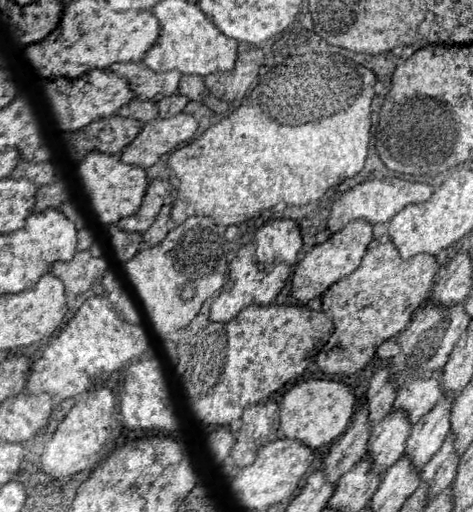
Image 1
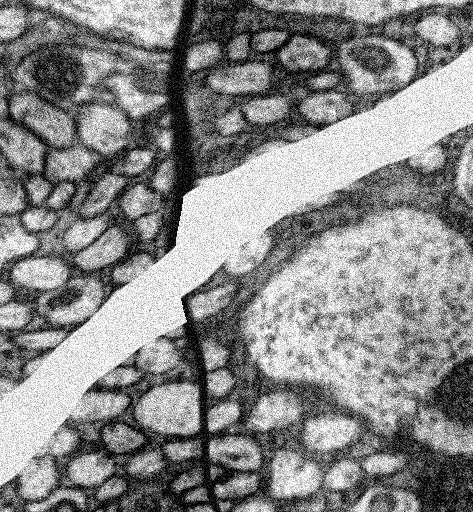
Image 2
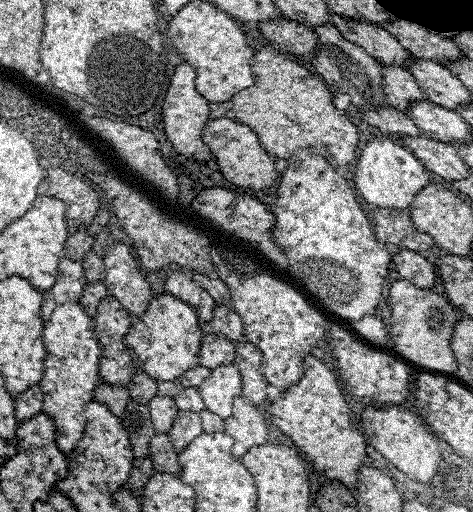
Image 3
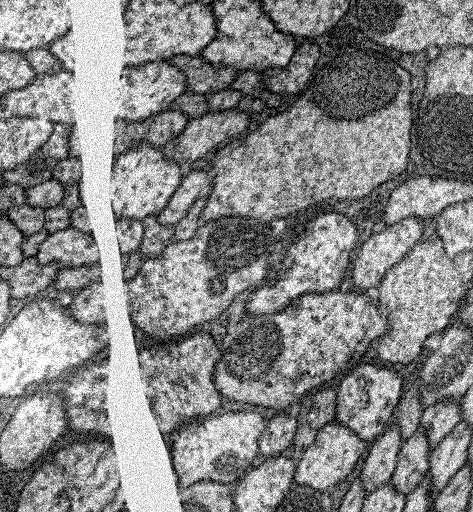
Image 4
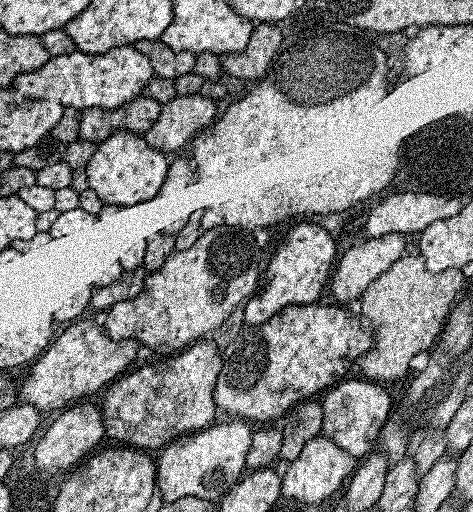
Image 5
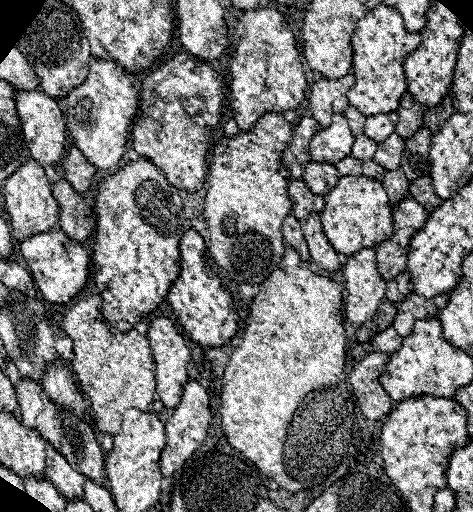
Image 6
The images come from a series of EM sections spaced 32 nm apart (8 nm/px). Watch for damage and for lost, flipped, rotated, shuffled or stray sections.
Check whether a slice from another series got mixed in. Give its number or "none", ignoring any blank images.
2

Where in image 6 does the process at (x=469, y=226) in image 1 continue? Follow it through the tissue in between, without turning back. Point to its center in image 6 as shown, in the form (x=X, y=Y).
(x=131, y=464)

